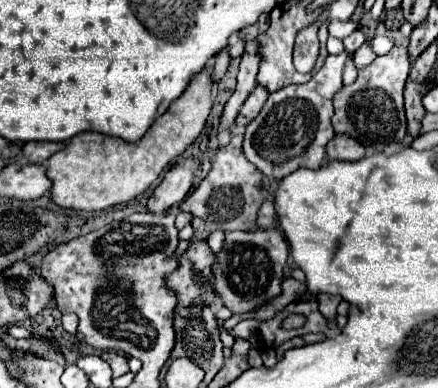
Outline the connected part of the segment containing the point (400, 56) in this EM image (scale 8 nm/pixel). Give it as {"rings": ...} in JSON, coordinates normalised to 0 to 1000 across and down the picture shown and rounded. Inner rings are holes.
{"rings":[[[900,119],[886,139],[863,144],[845,170],[817,180],[813,206],[799,222],[785,222],[763,247],[763,299],[758,325],[767,345],[795,345],[822,361],[840,392],[868,392],[890,366],[918,366],[927,351],[927,304],[922,304],[922,211],[936,186],[936,139],[922,119]]]}

